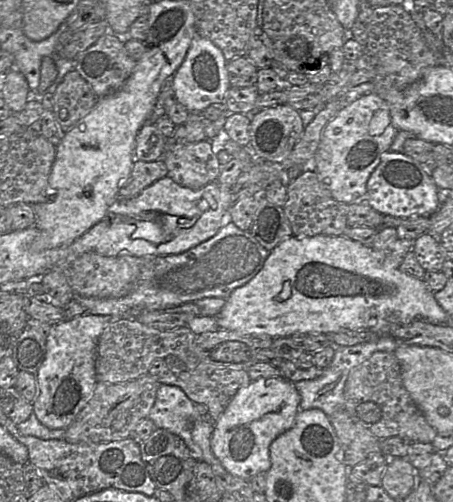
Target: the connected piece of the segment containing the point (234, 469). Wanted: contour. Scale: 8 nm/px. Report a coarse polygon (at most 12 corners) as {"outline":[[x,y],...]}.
{"outline":[[259,378],[215,422],[211,450],[249,480],[300,411],[294,383]]}

